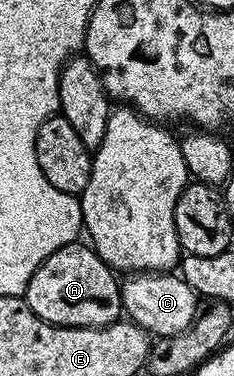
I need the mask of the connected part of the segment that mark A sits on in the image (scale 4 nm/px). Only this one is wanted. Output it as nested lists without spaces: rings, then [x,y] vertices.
[[[76,241],[52,252],[52,256],[36,268],[24,297],[36,316],[55,326],[107,326],[119,321],[123,313],[122,287],[119,279],[114,278],[117,278],[115,271],[93,246]]]

